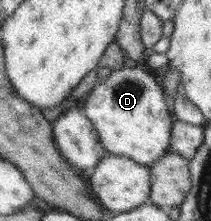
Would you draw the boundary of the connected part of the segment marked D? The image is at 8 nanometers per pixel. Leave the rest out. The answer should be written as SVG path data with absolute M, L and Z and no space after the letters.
M147 67L121 68L98 79L87 94L84 114L92 122L104 149L150 166L169 149L172 119L164 100L163 86Z

